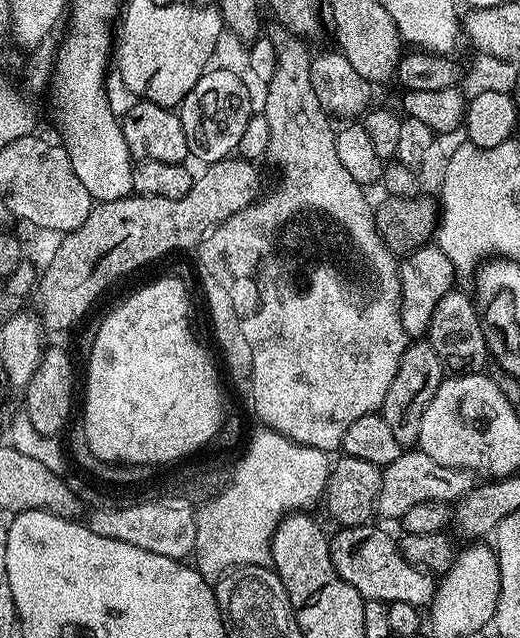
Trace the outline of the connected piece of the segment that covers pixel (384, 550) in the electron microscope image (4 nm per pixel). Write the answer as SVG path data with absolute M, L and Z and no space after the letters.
M374 525L347 526L339 529L339 534L330 538L330 555L334 571L344 580L348 580L348 584L352 584L356 592L360 592L363 600L387 604L399 602L419 608L429 607L430 601L434 598L435 579L427 571L408 564L395 535L392 536L388 531Z

